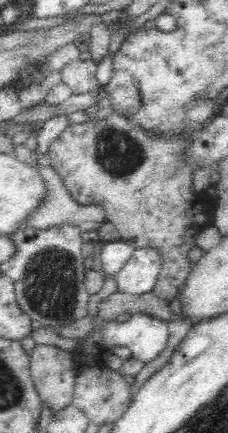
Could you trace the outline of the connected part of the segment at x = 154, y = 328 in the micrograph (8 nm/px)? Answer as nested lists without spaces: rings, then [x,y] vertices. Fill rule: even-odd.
[[[136,312],[132,313],[130,319],[123,323],[117,323],[114,320],[107,320],[103,324],[100,323],[101,320],[99,318],[95,319],[93,329],[100,328],[108,349],[113,346],[128,347],[131,350],[132,356],[144,364],[153,361],[155,357],[166,349],[168,343],[168,323],[156,319],[154,316]]]

